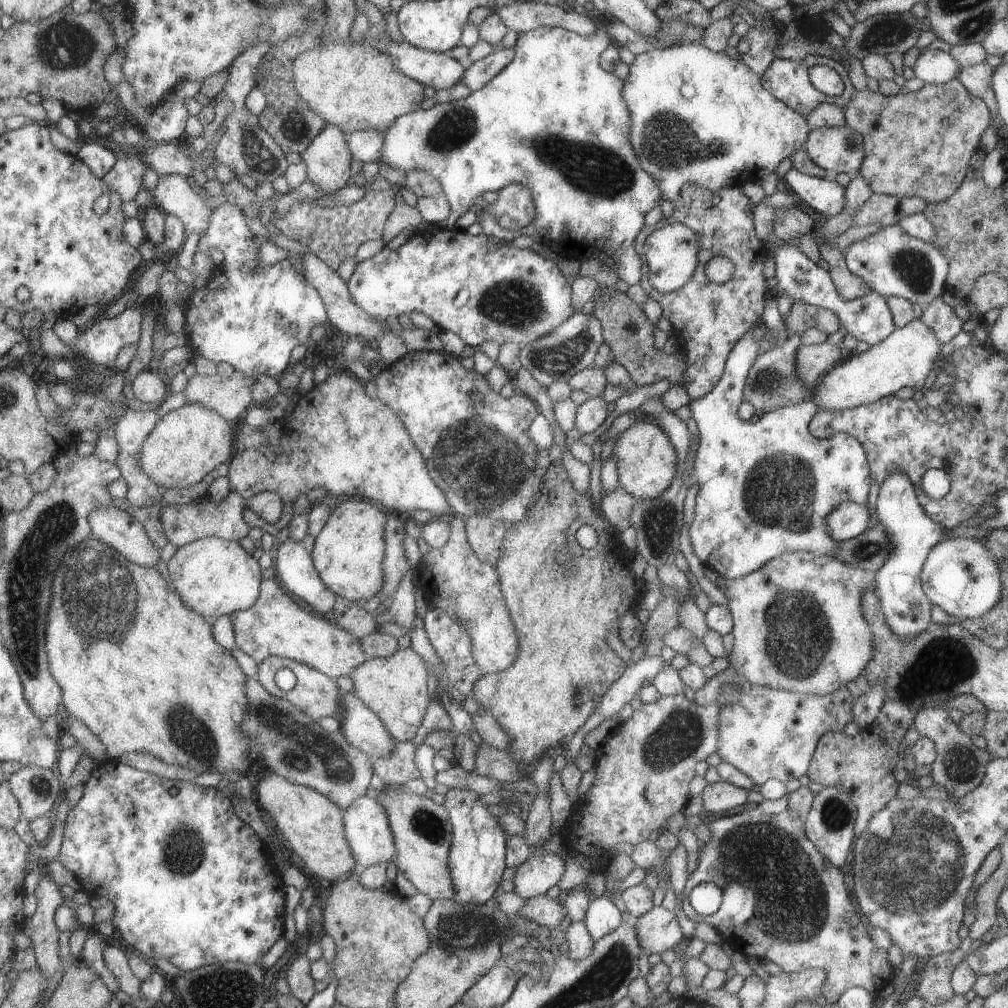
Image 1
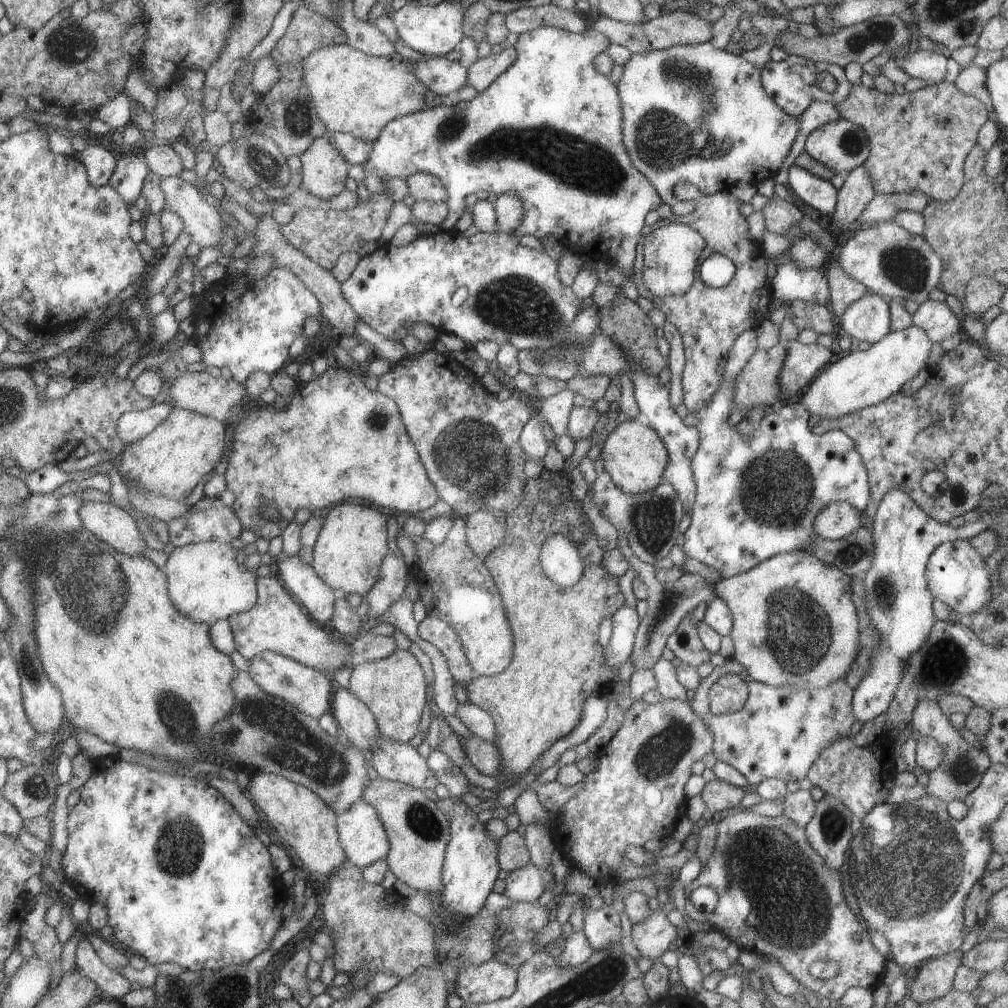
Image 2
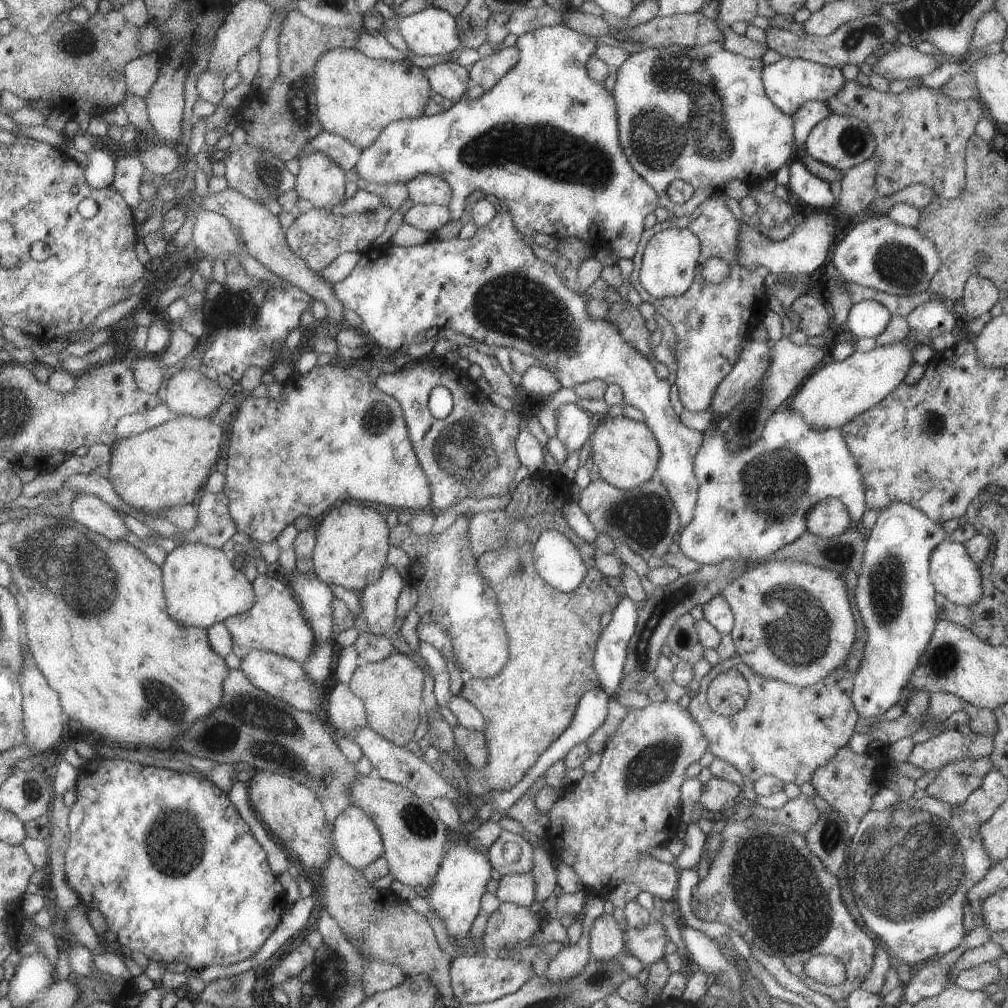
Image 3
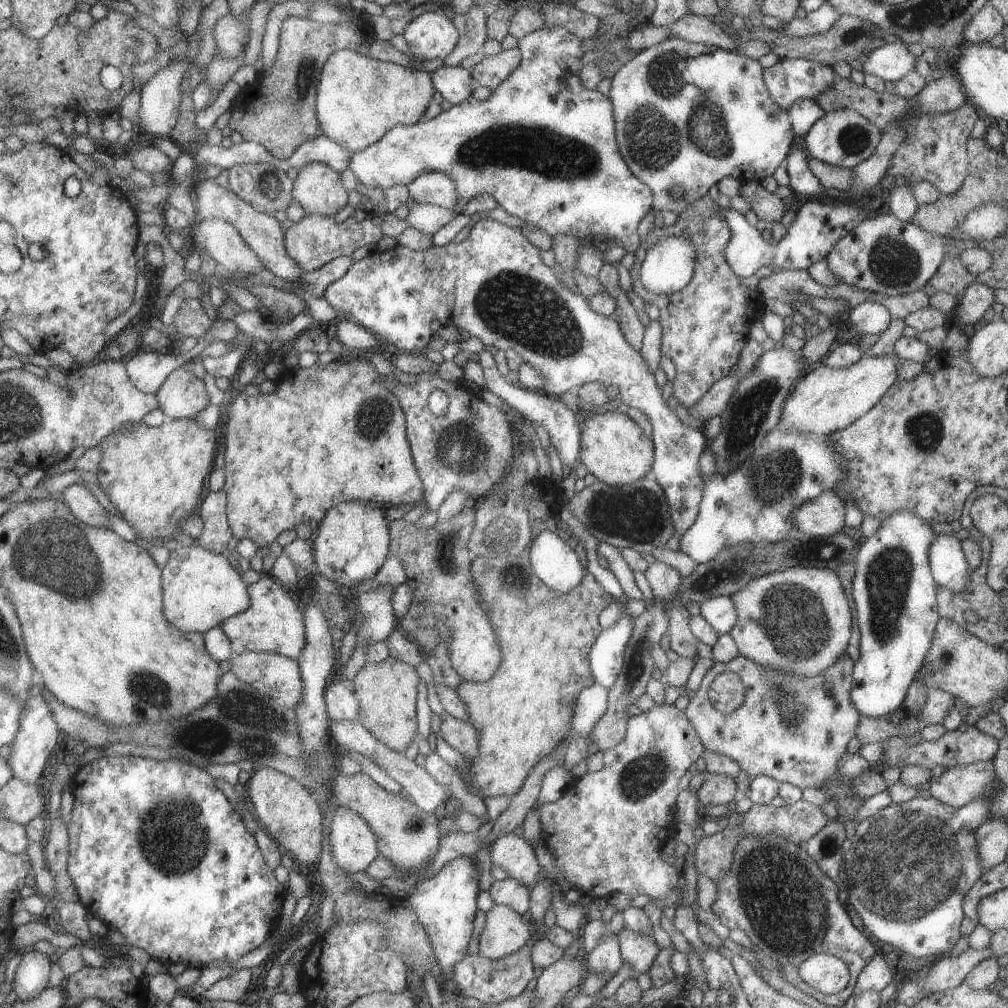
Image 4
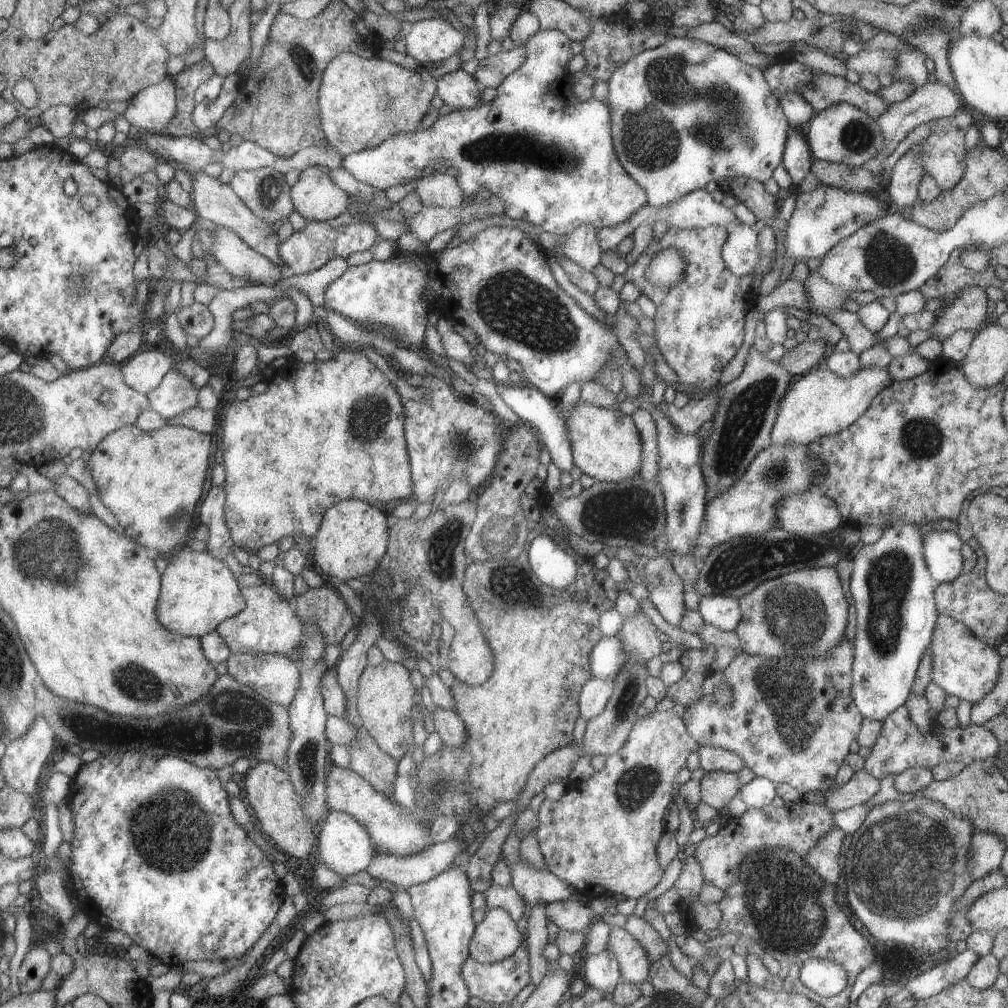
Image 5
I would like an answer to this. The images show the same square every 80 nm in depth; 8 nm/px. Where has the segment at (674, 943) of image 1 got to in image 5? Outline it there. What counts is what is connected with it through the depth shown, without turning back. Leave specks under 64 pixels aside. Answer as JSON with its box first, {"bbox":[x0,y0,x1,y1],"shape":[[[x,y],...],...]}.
{"bbox":[607,926,650,985],"shape":[[[610,926],[607,952],[617,960],[622,982],[640,985],[648,979],[650,963],[647,950],[641,948],[641,944],[624,928]]]}

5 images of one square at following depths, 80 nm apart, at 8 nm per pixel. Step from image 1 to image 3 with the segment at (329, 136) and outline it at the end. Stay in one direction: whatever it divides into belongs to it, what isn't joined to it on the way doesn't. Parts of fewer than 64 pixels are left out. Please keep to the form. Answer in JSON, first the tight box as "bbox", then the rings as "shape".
{"bbox":[294,152,346,210],"shape":[[[312,152],[298,160],[299,170],[294,182],[294,190],[298,198],[309,200],[315,209],[331,210],[344,201],[346,184],[345,172],[332,160],[320,152]]]}

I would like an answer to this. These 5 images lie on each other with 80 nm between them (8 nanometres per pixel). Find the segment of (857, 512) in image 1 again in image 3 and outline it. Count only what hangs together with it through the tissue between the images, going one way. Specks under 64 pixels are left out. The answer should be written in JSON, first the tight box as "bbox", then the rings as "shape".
{"bbox":[805,498,851,538],"shape":[[[824,498],[809,508],[805,515],[805,528],[823,538],[837,536],[849,526],[851,520],[848,511],[838,498]]]}

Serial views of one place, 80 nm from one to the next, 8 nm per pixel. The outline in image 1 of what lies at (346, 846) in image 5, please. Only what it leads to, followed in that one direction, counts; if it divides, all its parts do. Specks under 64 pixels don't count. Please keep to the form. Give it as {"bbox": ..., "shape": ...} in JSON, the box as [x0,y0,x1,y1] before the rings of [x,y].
{"bbox":[342,793,396,866],"shape":[[[370,793],[357,797],[342,812],[343,836],[353,855],[354,864],[371,866],[377,863],[389,863],[395,860],[396,847],[392,837],[384,808]]]}

